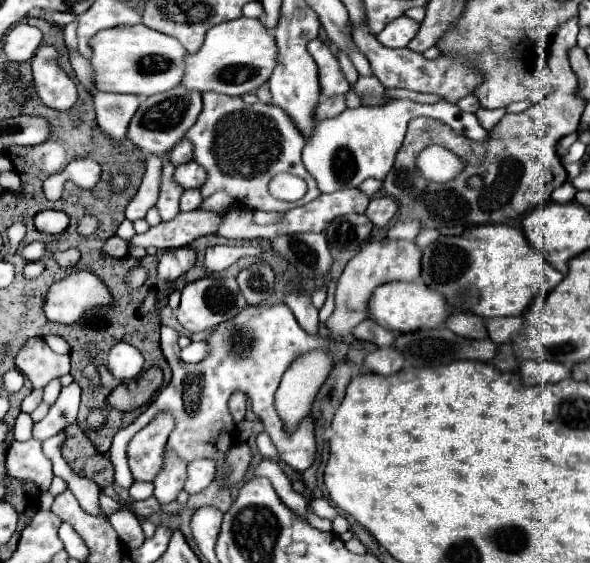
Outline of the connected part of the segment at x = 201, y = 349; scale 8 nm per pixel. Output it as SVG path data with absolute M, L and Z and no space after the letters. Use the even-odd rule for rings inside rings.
M192 342L190 346L186 346L186 348L180 352L180 358L182 358L184 362L200 362L206 352L208 352L206 342Z

